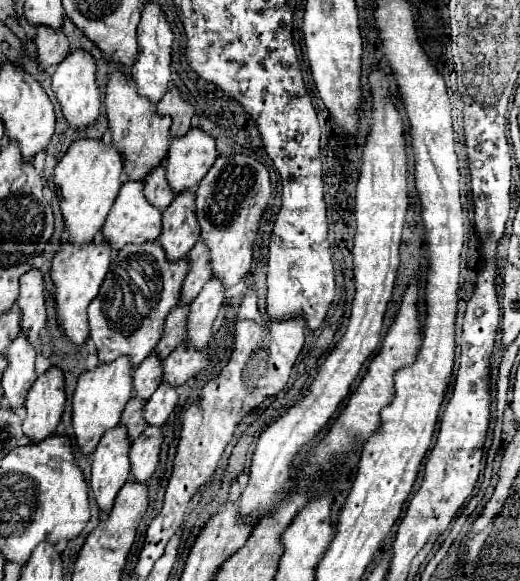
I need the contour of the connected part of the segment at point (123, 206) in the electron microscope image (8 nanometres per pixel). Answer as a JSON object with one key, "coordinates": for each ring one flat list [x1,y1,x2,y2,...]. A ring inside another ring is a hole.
{"coordinates":[[126,180,120,188,120,194,118,194,106,222,104,222,104,228,102,228,104,240,108,240,112,244,112,250,120,250,128,242,142,244,146,240,156,240,160,236,160,230,162,230,162,212,146,200,144,182]]}

